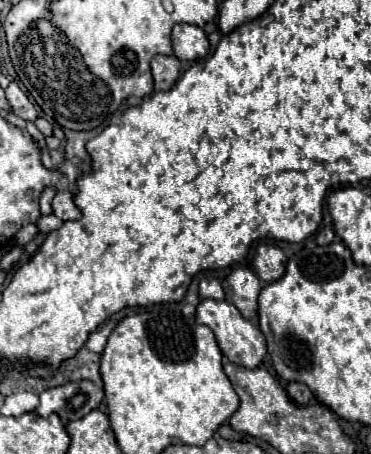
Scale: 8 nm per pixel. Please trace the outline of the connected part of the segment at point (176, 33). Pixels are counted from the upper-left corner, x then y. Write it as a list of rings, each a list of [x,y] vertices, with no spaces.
[[[175,24],[173,26],[173,52],[179,60],[205,58],[209,52],[207,34],[193,24]]]

